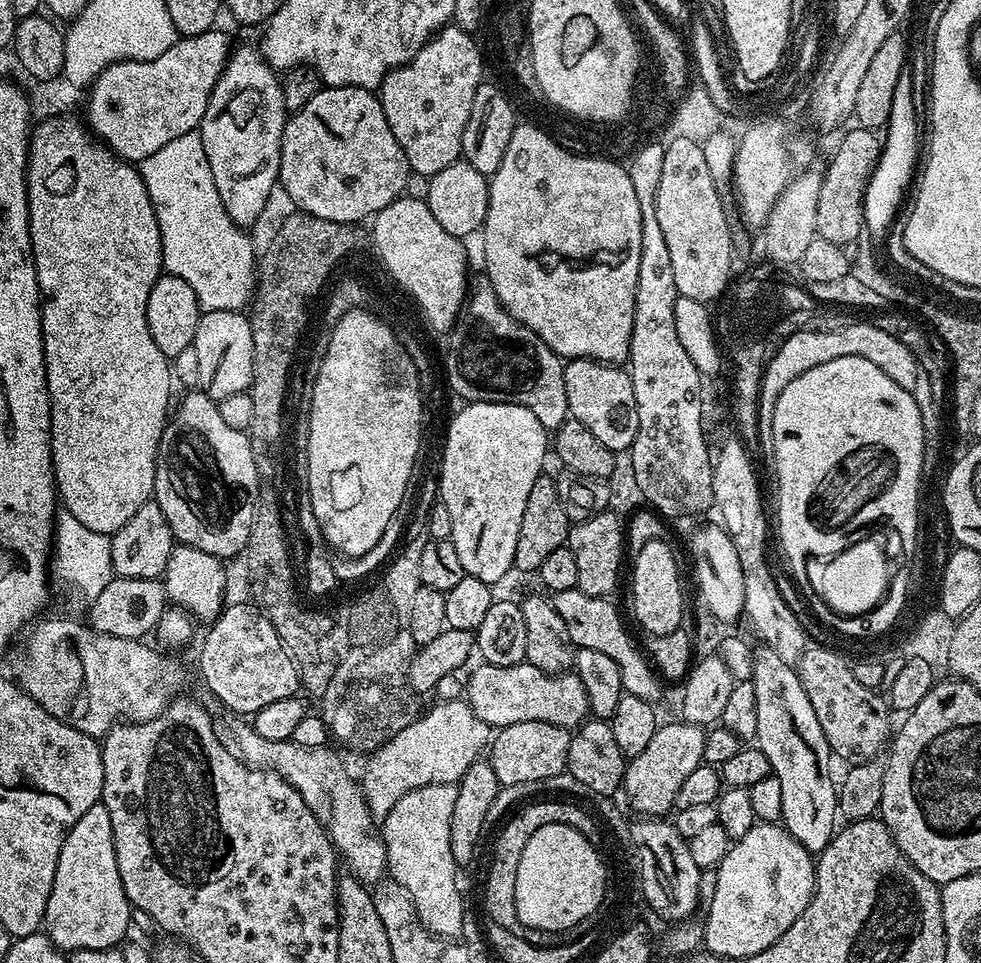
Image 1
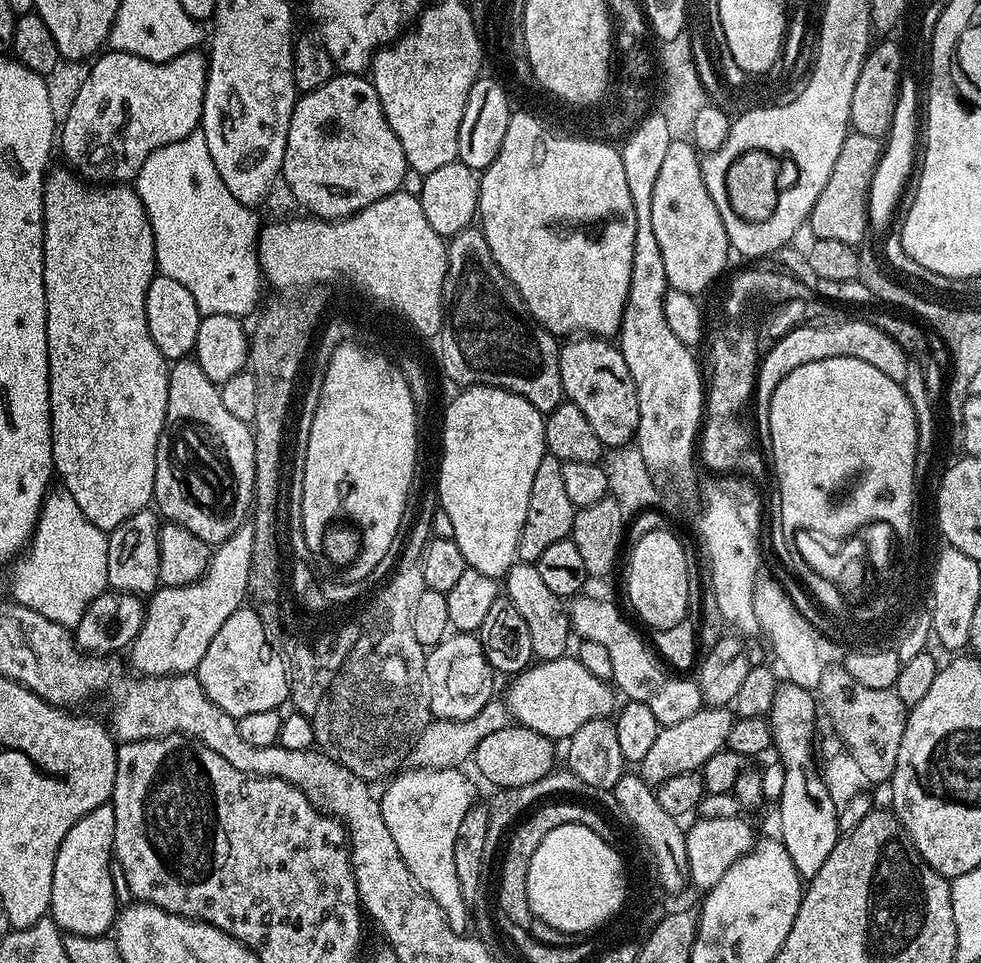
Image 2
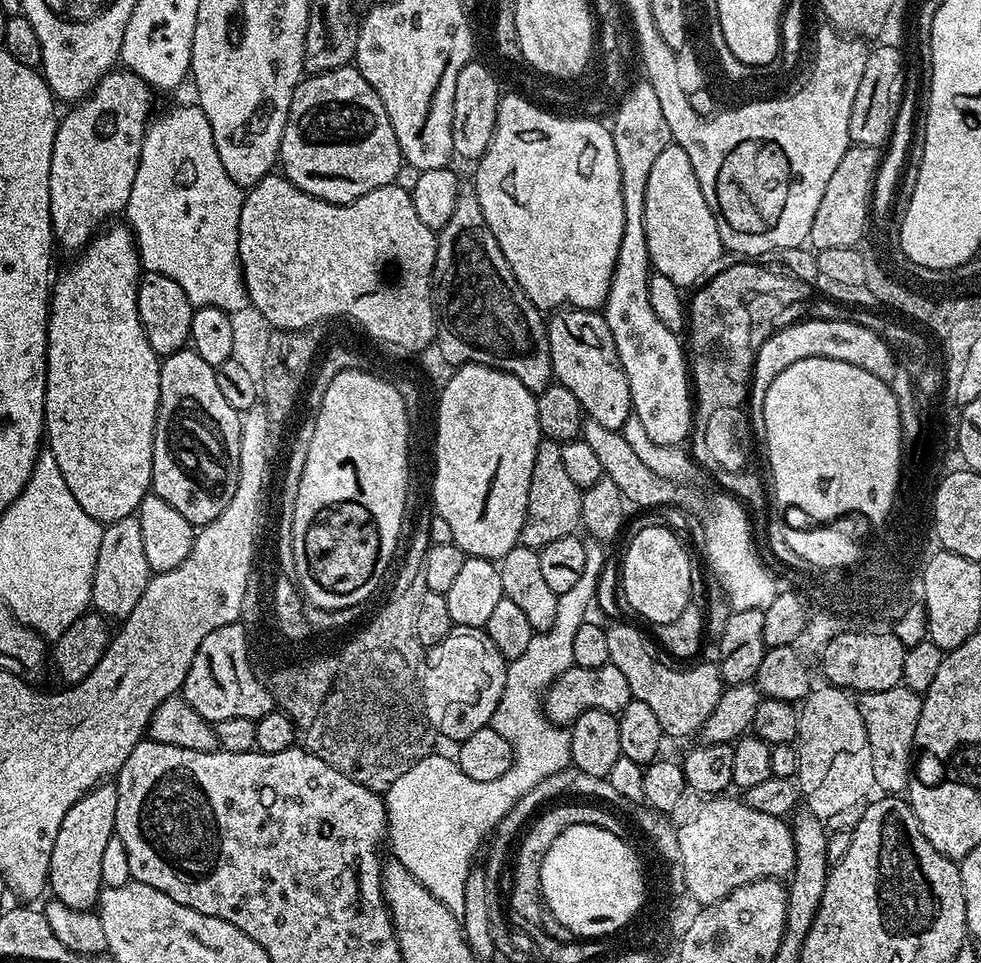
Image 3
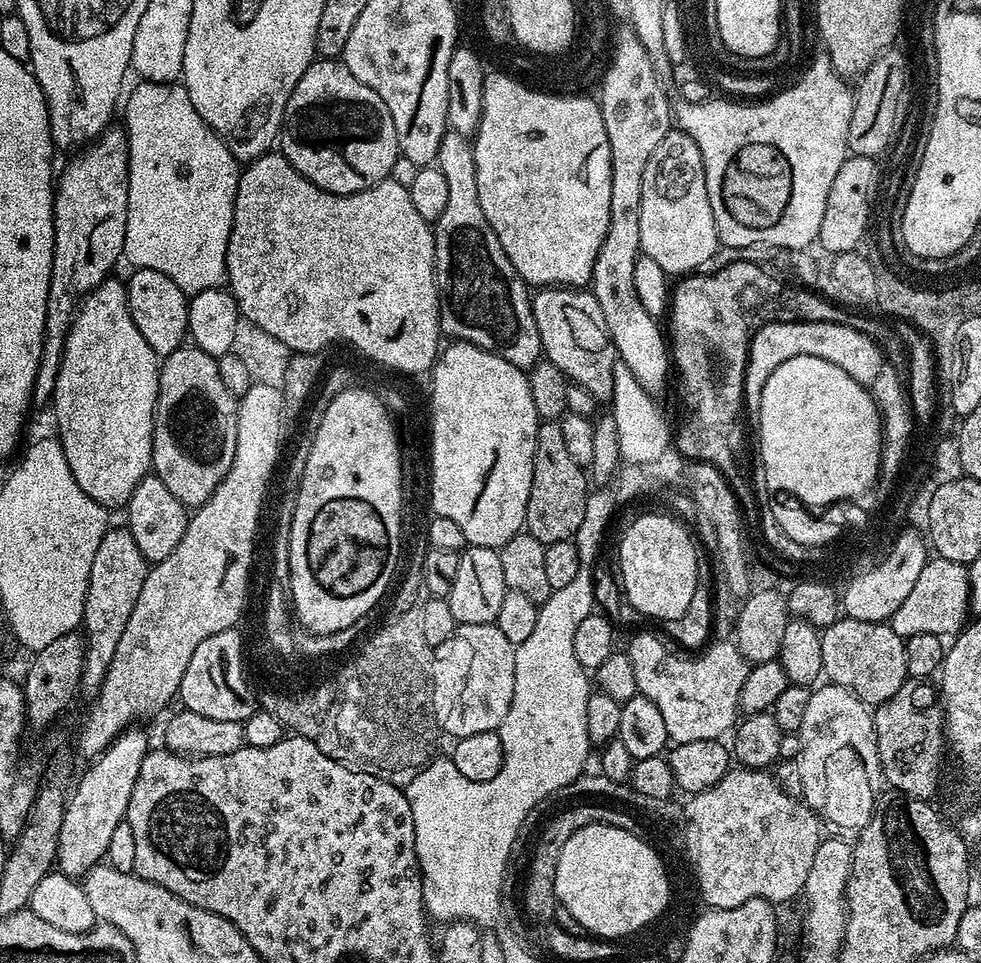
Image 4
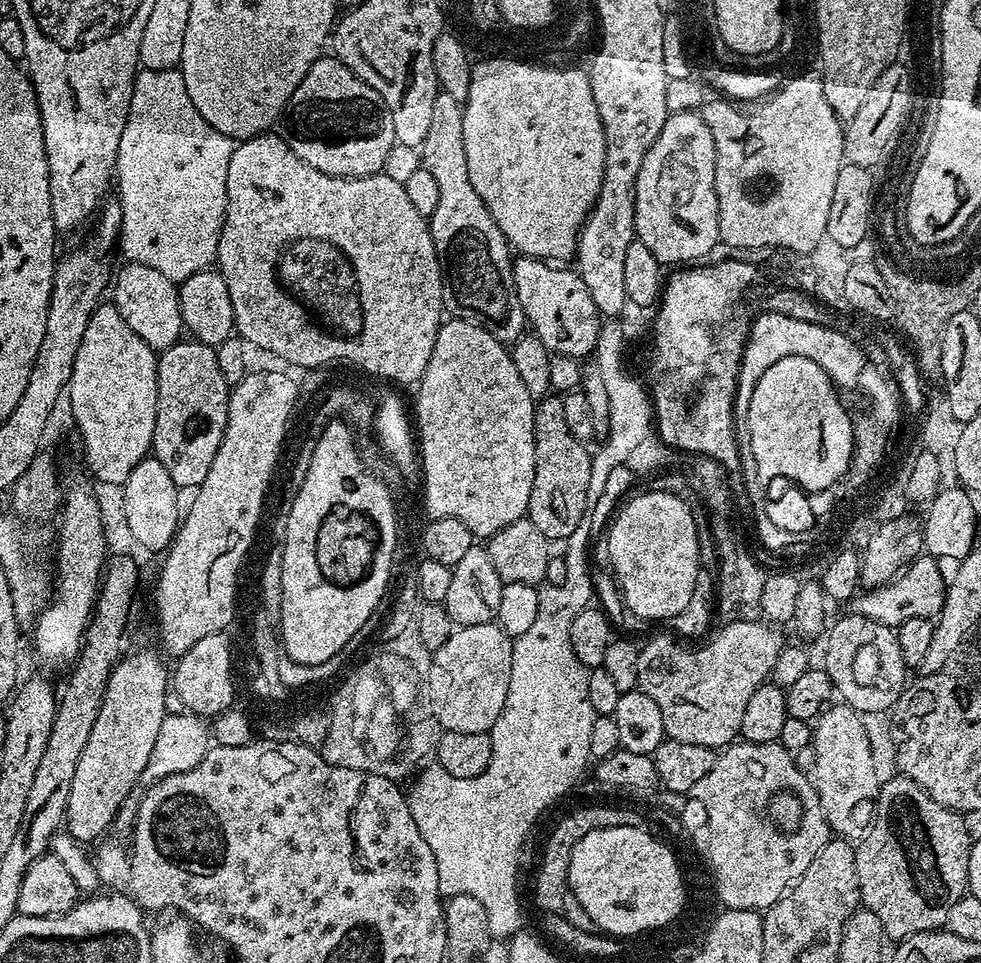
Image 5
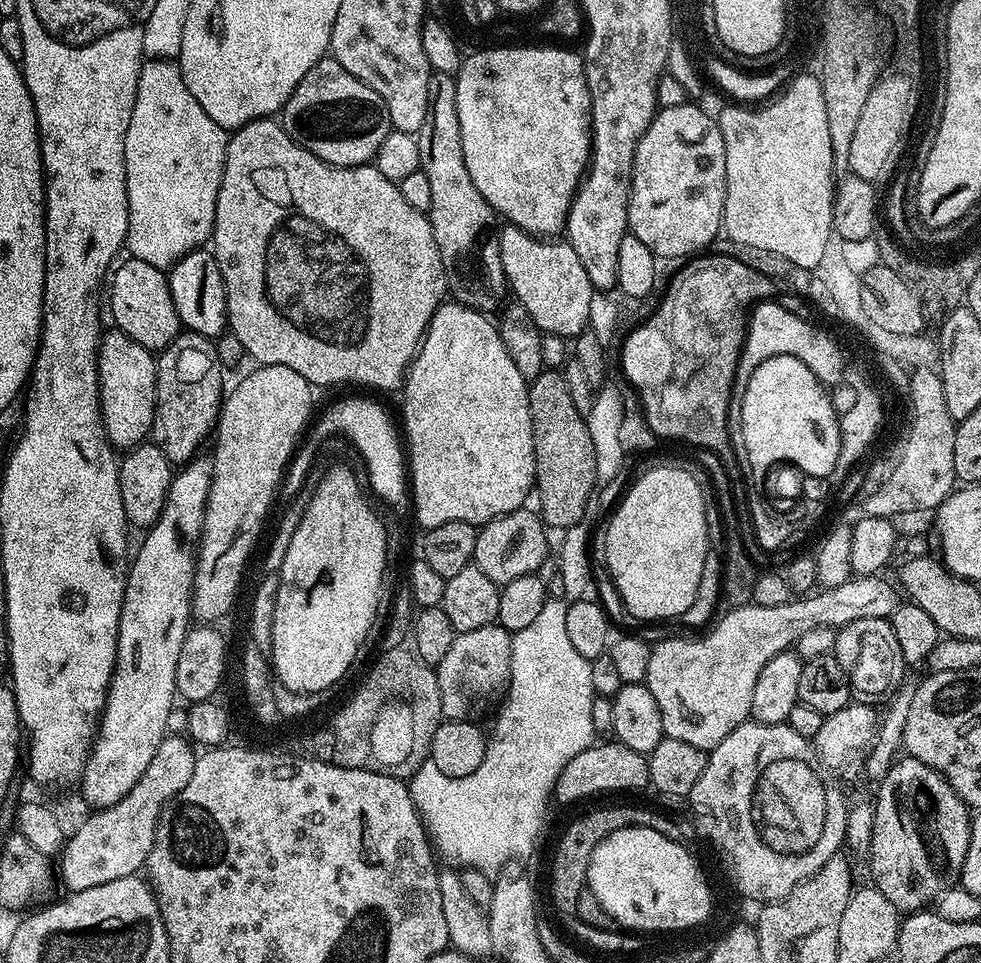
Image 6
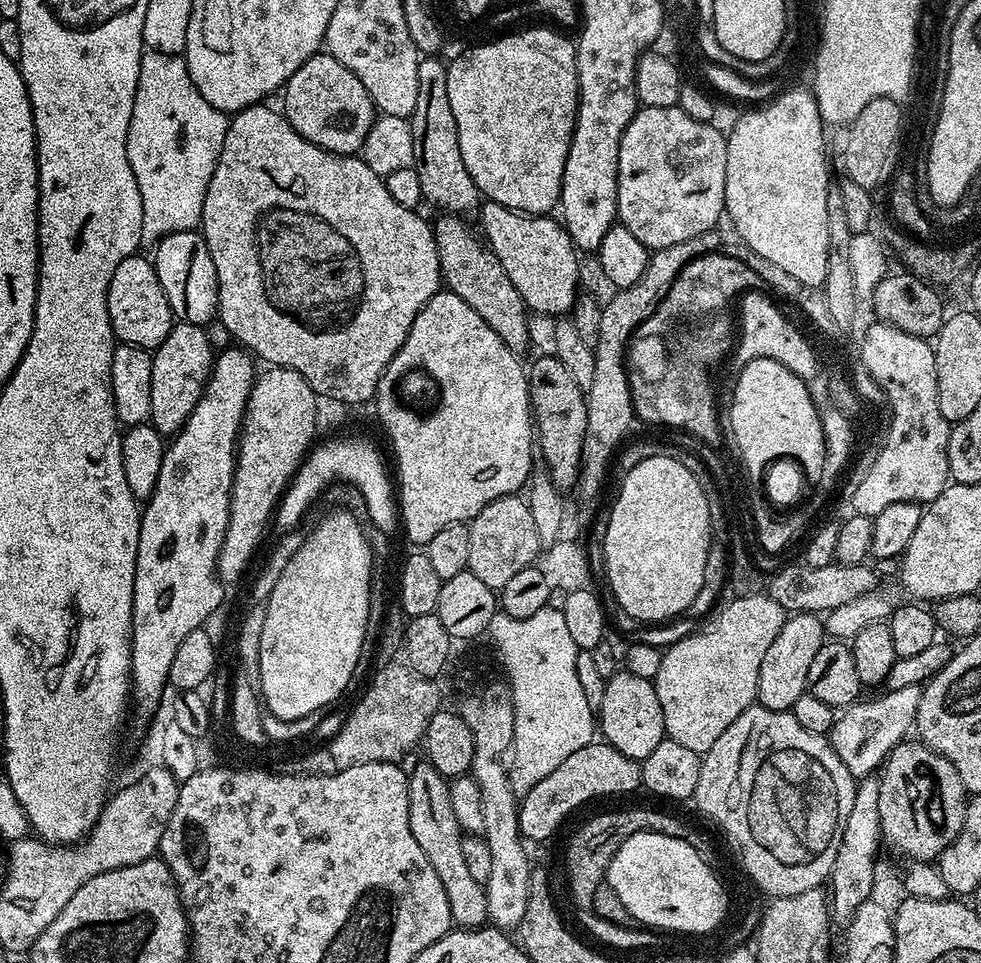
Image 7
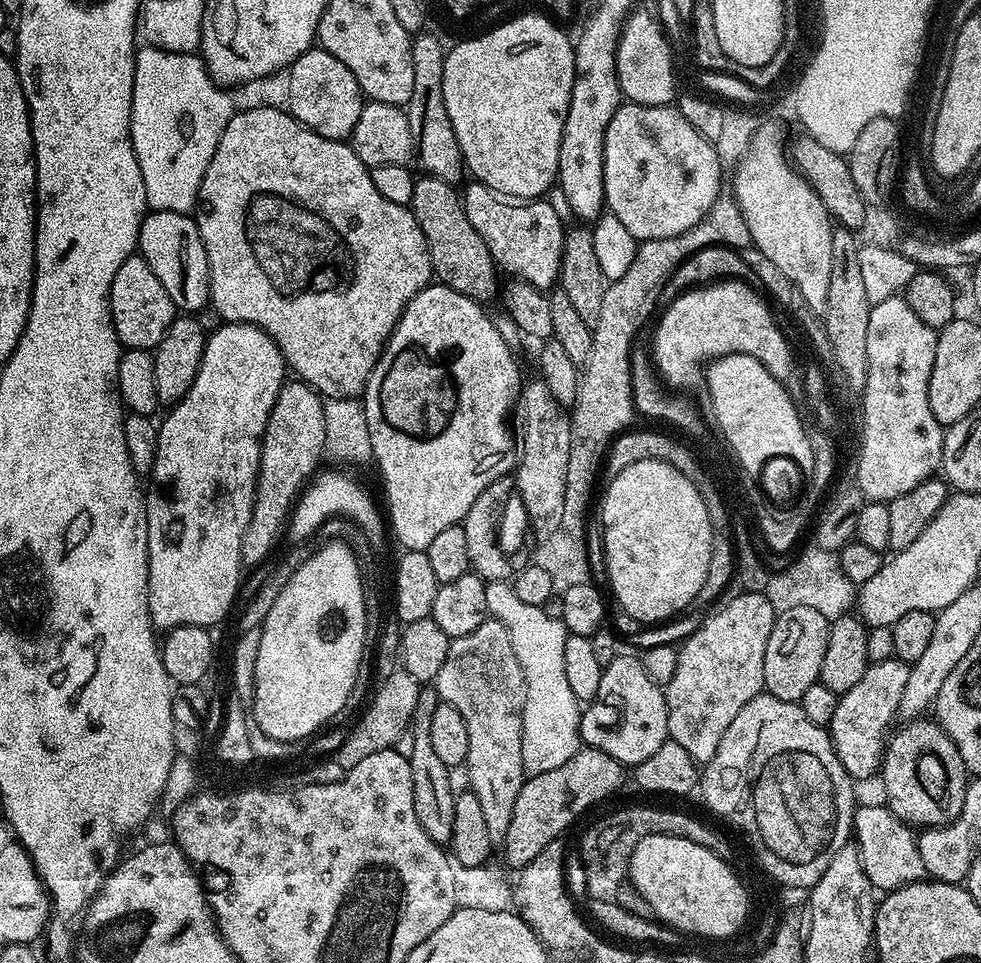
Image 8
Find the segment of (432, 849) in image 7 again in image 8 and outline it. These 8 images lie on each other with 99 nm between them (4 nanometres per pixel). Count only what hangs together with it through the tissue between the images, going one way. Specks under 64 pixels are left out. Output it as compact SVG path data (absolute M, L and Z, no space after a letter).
M428 682L421 685L418 705L415 707L410 725L412 744L409 760L411 762L411 778L414 779L414 812L418 817L418 822L422 822L422 828L426 830L426 834L432 841L444 846L452 839L456 794L455 791L452 792L451 771L444 762L439 761L438 754L431 745L431 719L434 718L434 710L441 702L435 683Z

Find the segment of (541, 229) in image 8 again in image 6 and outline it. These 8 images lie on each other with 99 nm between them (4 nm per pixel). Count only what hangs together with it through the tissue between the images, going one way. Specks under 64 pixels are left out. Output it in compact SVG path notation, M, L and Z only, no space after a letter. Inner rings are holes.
M505 223L499 229L502 270L515 303L521 304L534 318L541 333L575 338L589 327L590 300L593 286L578 254L564 238L541 238ZM516 295L516 296L515 296Z

